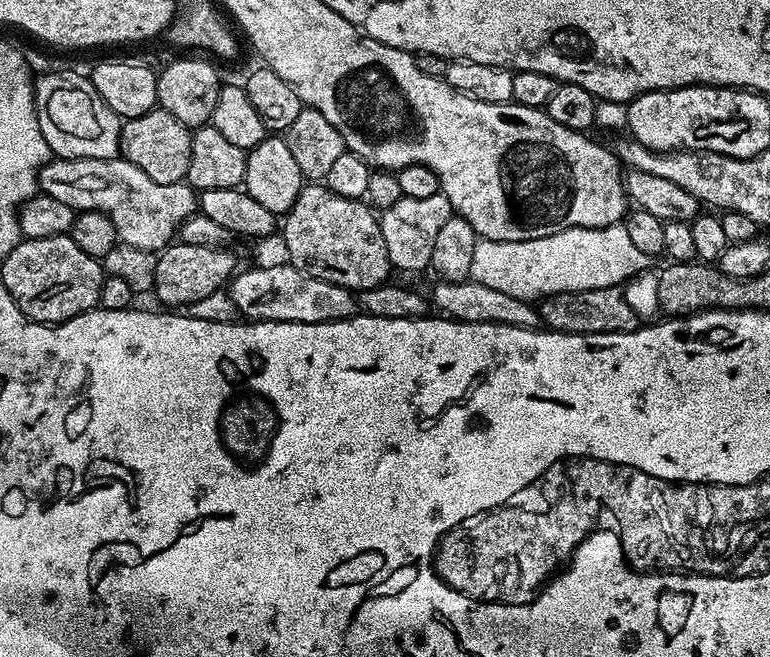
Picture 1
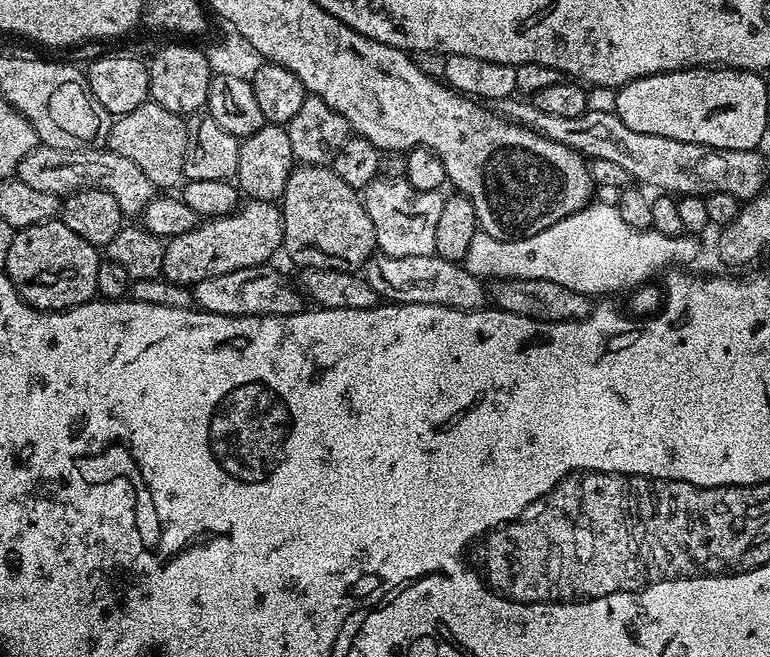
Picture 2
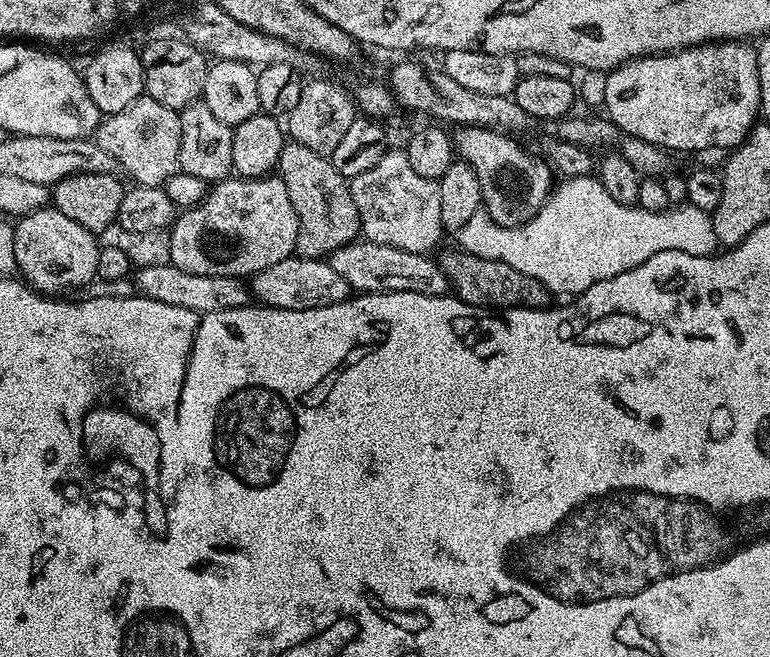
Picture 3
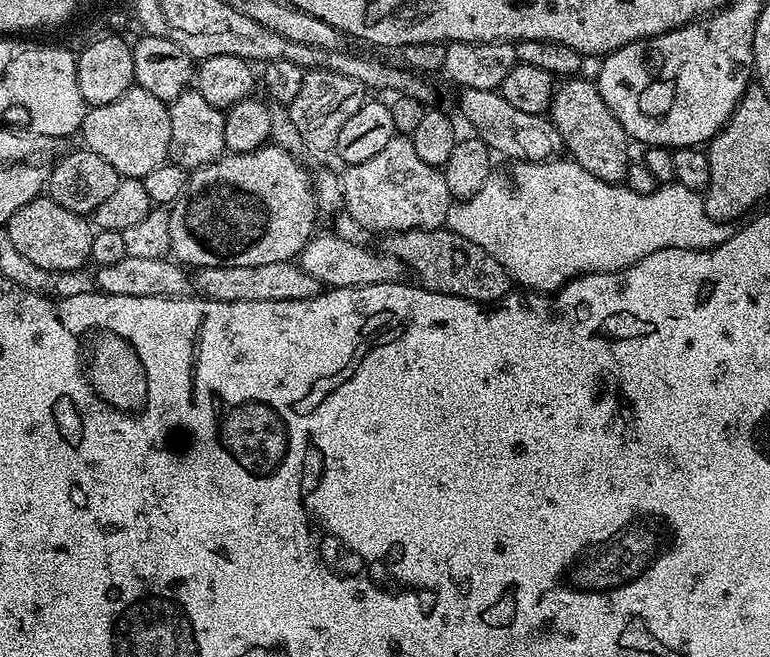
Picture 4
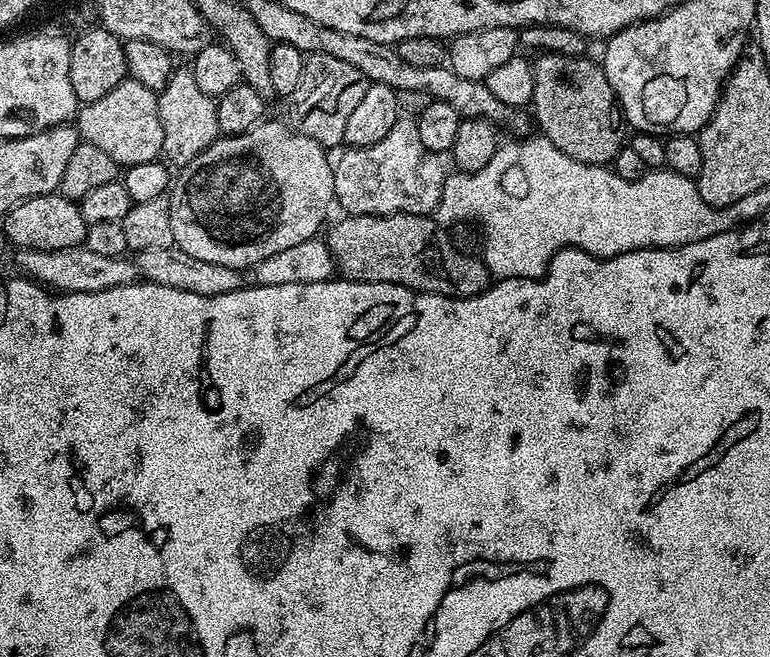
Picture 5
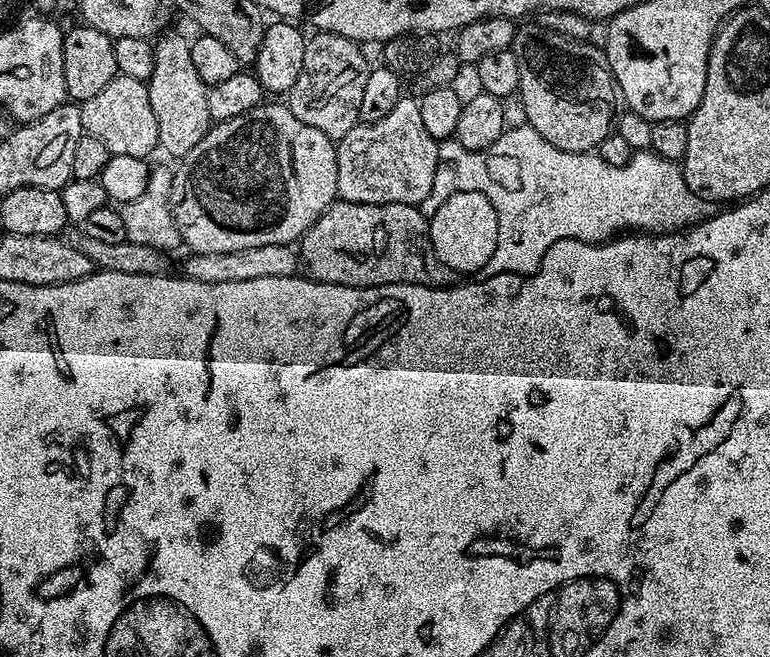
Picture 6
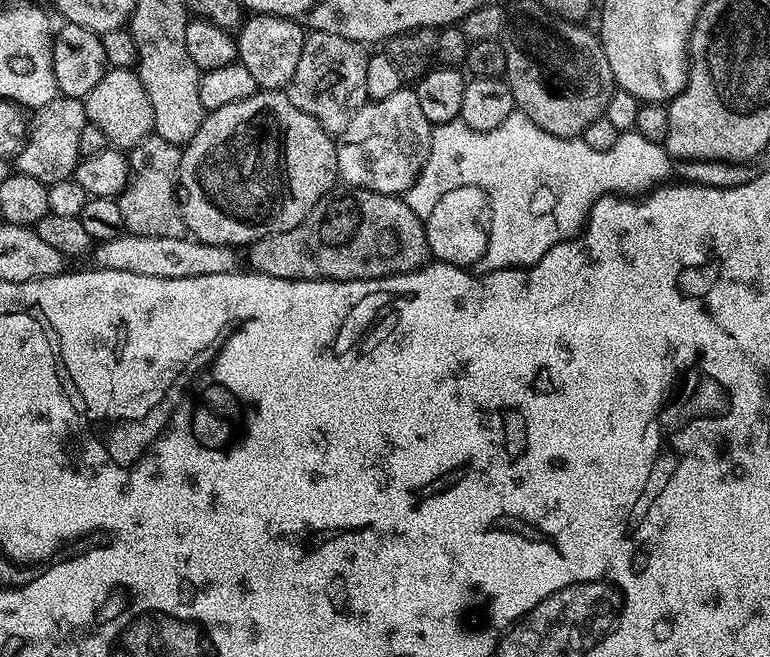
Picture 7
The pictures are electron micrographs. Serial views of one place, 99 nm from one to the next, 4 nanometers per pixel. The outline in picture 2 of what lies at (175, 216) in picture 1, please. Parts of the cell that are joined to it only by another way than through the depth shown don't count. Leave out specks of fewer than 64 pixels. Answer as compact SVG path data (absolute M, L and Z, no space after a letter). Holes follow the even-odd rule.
M37 146L30 154L22 158L16 167L15 175L26 186L34 186L34 190L46 190L61 198L69 196L83 188L106 190L106 194L114 194L118 206L122 206L125 217L139 217L144 207L157 195L157 188L150 178L130 162L130 158L122 158L122 154L114 154L107 146L102 148L83 148L82 150L62 150L61 148L45 148Z

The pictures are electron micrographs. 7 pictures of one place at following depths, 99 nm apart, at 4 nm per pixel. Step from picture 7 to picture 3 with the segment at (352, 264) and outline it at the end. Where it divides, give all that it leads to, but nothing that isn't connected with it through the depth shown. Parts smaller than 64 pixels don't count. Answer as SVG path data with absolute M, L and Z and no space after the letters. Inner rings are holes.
M463 250L444 252L438 256L442 271L448 275L451 291L459 299L470 306L503 310L505 308L546 308L550 304L550 293L538 278L530 278L530 274L522 274L514 270L514 266L506 266L506 262L494 262L490 258L478 258Z

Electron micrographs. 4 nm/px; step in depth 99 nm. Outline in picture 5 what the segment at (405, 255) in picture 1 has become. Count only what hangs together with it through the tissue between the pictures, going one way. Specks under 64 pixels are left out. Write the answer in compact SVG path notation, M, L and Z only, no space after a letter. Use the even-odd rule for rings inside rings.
M398 118L394 126L386 134L386 138L378 138L370 146L343 149L340 157L335 157L332 173L334 174L334 200L341 204L349 216L389 216L390 214L418 214L426 216L435 213L438 202L442 198L442 186L446 169L439 155L426 146L422 146L422 138L418 135L415 119Z

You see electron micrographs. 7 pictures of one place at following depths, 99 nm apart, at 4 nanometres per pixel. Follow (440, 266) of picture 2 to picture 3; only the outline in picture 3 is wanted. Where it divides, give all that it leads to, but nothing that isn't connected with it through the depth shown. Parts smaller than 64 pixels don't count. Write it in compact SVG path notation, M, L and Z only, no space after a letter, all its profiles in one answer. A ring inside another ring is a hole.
M361 239L334 250L330 262L342 278L346 278L349 289L357 293L366 292L413 292L431 296L449 295L448 275L431 255L422 252L407 252L394 246L382 246Z

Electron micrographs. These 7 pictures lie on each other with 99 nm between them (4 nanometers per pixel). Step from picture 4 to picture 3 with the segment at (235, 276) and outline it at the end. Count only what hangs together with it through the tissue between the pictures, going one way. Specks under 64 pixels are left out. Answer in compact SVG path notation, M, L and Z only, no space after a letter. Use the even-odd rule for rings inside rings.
M290 255L282 262L274 262L266 270L256 273L250 280L250 292L261 305L282 310L314 310L318 306L334 306L347 300L350 289L346 278L334 270L327 259L306 260L302 256Z

